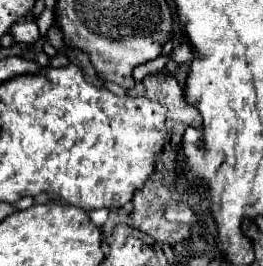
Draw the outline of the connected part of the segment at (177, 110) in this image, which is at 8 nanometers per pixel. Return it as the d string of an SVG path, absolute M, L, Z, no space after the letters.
M151 74L127 90L129 96L145 96L167 108L167 134L181 134L187 126L201 126L201 114L191 106L173 74Z

